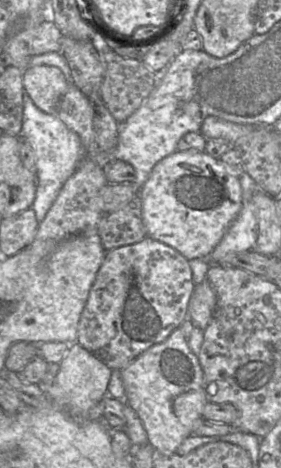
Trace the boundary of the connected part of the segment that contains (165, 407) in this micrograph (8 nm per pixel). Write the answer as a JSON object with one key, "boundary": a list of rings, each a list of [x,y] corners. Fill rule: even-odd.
{"boundary":[[[181,328],[175,329],[166,340],[153,345],[121,370],[125,388],[125,400],[138,414],[147,434],[150,446],[158,451],[176,452],[181,443],[194,433],[194,424],[203,418],[208,403],[204,389],[204,372],[199,357],[195,355]]]}

